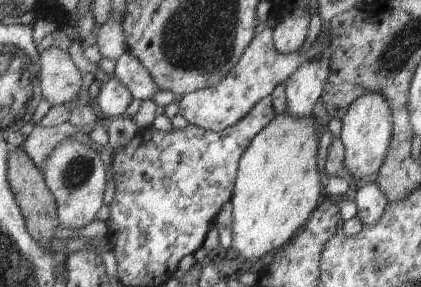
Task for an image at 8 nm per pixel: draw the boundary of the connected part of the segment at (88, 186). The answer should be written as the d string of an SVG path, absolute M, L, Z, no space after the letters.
M70 137L50 154L42 170L46 185L55 199L60 227L80 229L95 220L102 207L106 170L101 154Z

